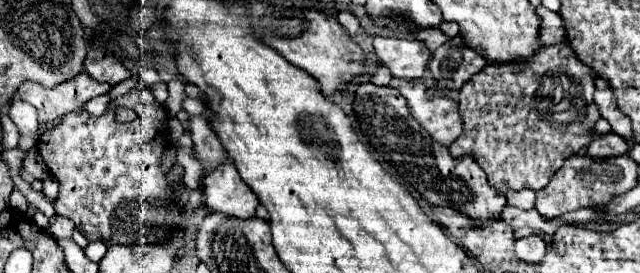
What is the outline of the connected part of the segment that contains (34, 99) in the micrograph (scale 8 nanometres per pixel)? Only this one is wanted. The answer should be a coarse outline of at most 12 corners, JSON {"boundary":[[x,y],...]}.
{"boundary":[[87,73],[45,89],[25,81],[17,95],[47,123],[109,93]]}

